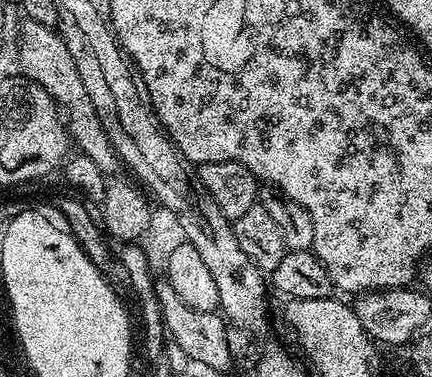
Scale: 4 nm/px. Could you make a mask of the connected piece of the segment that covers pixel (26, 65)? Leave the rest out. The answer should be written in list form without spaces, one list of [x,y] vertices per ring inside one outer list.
[[[27,20],[24,25],[18,37],[19,72],[52,96],[62,110],[66,129],[77,152],[95,162],[107,177],[117,176],[122,169],[121,159],[116,154],[114,146],[108,141],[103,126],[100,125],[99,118],[95,114],[95,106],[92,105],[88,93],[84,90],[84,83],[80,80],[80,73],[76,70],[72,53],[69,52],[61,34],[53,28],[30,20]]]

